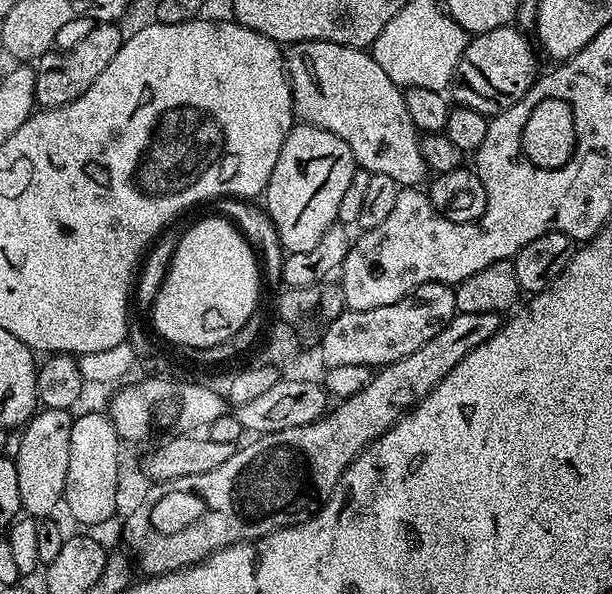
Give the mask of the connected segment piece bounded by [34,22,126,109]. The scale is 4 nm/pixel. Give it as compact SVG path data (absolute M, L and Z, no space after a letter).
M96 22L91 25L92 28L69 52L59 52L53 50L41 56L35 65L36 77L34 78L34 90L36 91L36 103L41 109L57 108L66 106L74 102L90 86L94 86L94 78L110 66L110 58L118 54L118 50L124 45L125 33L120 33L121 25L116 22Z

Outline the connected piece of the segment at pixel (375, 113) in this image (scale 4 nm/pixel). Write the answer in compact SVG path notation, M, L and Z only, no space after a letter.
M321 40L289 44L286 71L292 81L292 110L297 121L342 138L365 172L390 174L401 186L425 183L430 169L420 149L421 133L411 121L400 85L390 82L371 51Z

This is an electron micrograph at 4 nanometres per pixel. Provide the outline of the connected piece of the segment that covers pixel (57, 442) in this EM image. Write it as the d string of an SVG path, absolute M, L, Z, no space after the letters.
M44 408L23 427L15 457L21 509L33 519L51 517L64 497L70 458L70 430L74 417L70 410Z

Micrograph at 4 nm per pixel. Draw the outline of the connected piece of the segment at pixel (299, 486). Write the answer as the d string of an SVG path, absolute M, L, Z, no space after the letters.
M457 312L456 317L449 322L442 330L438 330L438 334L434 334L434 338L430 338L430 342L426 342L426 346L418 346L418 350L414 350L414 354L406 354L406 358L398 358L398 362L393 364L385 364L373 375L372 381L366 386L366 390L362 390L358 394L354 394L354 398L346 398L339 401L327 414L315 420L312 424L306 426L294 426L290 430L282 430L281 432L269 432L267 434L257 435L252 438L248 445L237 447L233 451L230 458L226 458L226 462L222 462L222 466L218 466L215 470L210 470L206 474L190 474L186 478L178 478L177 480L161 480L151 485L152 489L145 494L140 500L140 505L133 510L128 516L128 521L124 524L124 540L129 544L131 555L134 557L134 564L137 569L140 568L145 577L161 576L167 572L173 572L179 568L190 568L199 560L206 559L207 556L217 552L220 548L225 548L231 544L243 544L245 540L257 540L263 536L268 536L271 532L276 532L280 528L289 528L292 524L301 524L309 520L311 516L322 510L324 503L330 498L330 494L334 494L334 486L338 486L338 482L342 478L342 474L350 465L355 456L360 455L372 441L376 440L382 434L386 434L392 427L400 421L400 417L408 411L409 408L416 407L420 401L428 397L434 390L434 386L438 386L438 382L442 382L442 378L446 374L450 374L450 370L454 370L454 366L458 366L458 362L462 362L462 358L466 358L466 354L470 354L470 350L474 350L478 346L482 346L482 342L486 342L486 338L490 338L500 329L502 323L501 313L494 314L466 314L465 312Z

